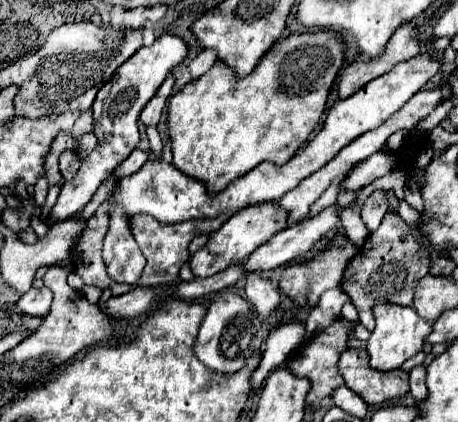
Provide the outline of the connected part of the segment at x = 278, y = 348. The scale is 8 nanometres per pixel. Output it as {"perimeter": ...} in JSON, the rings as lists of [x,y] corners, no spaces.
{"perimeter":[[[290,320],[288,324],[282,324],[270,332],[260,364],[250,374],[250,396],[262,388],[262,382],[274,368],[278,368],[282,362],[290,358],[290,354],[300,346],[302,338],[304,338],[304,324],[298,320]]]}

